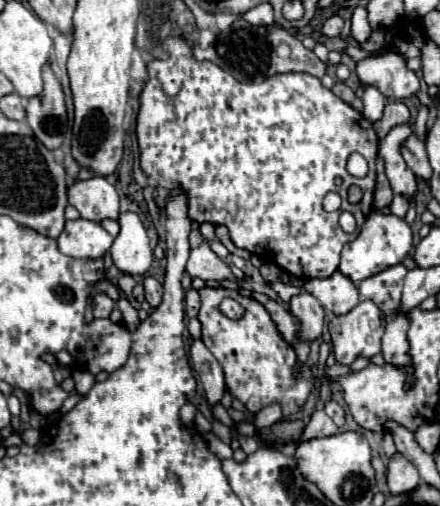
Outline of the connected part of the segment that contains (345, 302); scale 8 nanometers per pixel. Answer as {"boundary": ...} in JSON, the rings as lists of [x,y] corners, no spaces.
{"boundary":[[[340,271],[332,273],[332,277],[326,279],[306,279],[304,289],[334,315],[344,315],[360,303],[354,281],[350,281],[350,277],[344,277]]]}

